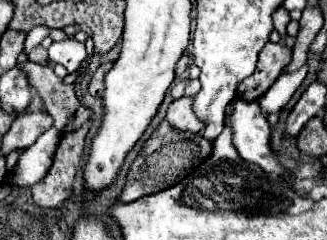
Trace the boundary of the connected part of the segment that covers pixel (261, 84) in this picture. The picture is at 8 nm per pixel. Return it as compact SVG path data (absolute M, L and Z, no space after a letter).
M268 42L260 52L254 74L240 82L238 98L252 102L252 100L258 100L260 96L264 96L264 92L284 72L284 68L290 64L290 60L292 60L292 50L288 46Z

